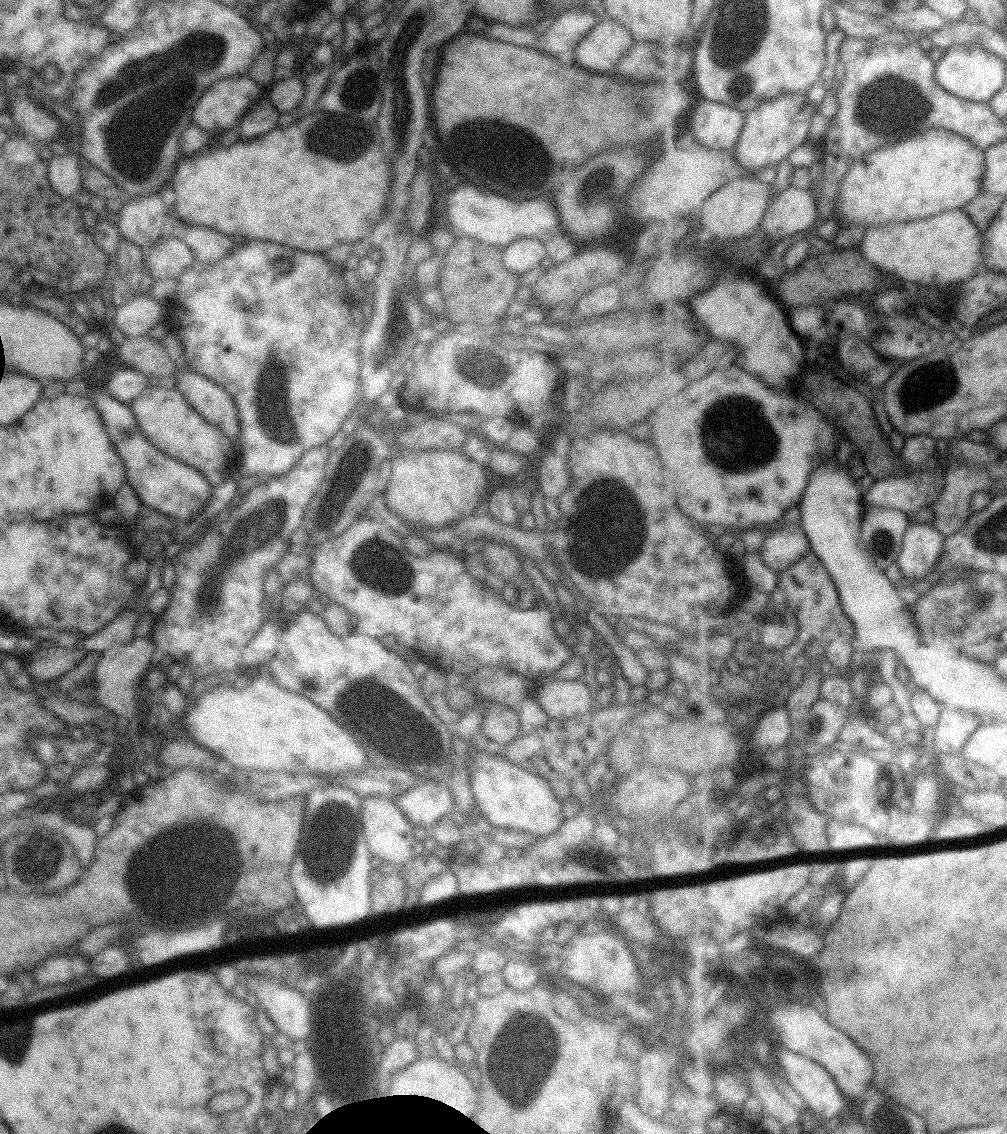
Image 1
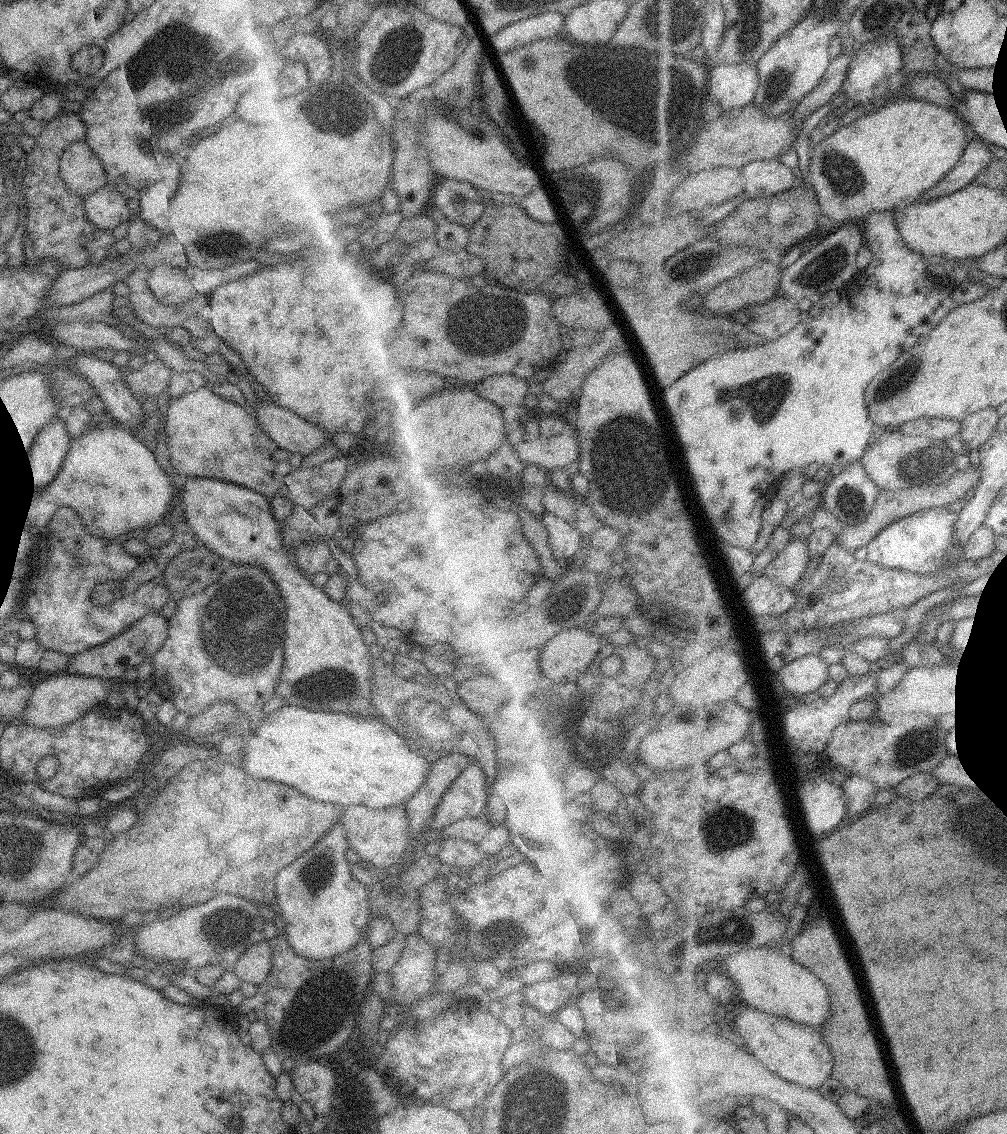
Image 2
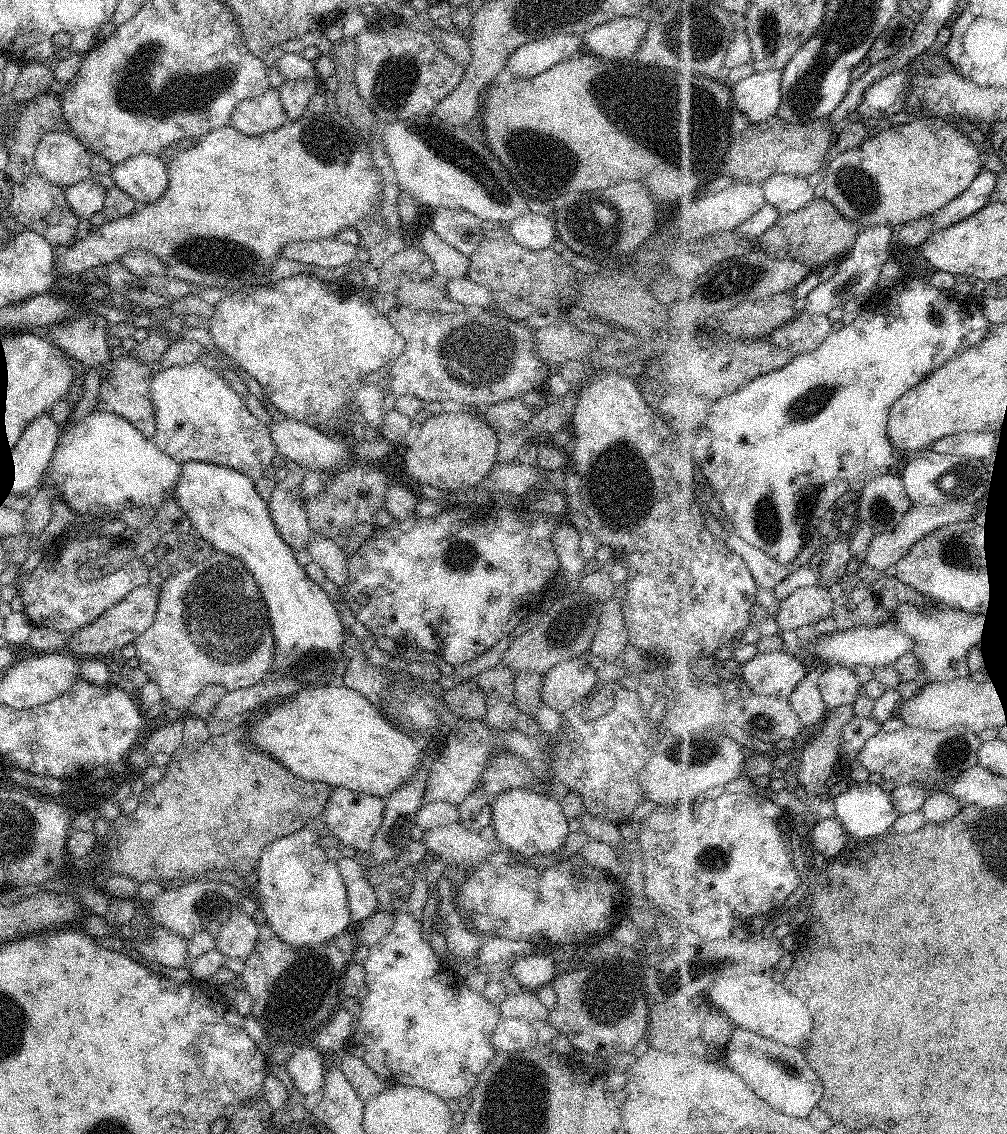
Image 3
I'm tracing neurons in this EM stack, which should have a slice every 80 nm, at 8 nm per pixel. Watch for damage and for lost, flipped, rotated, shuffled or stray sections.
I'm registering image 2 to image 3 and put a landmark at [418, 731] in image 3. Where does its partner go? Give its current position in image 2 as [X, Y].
[439, 750]

